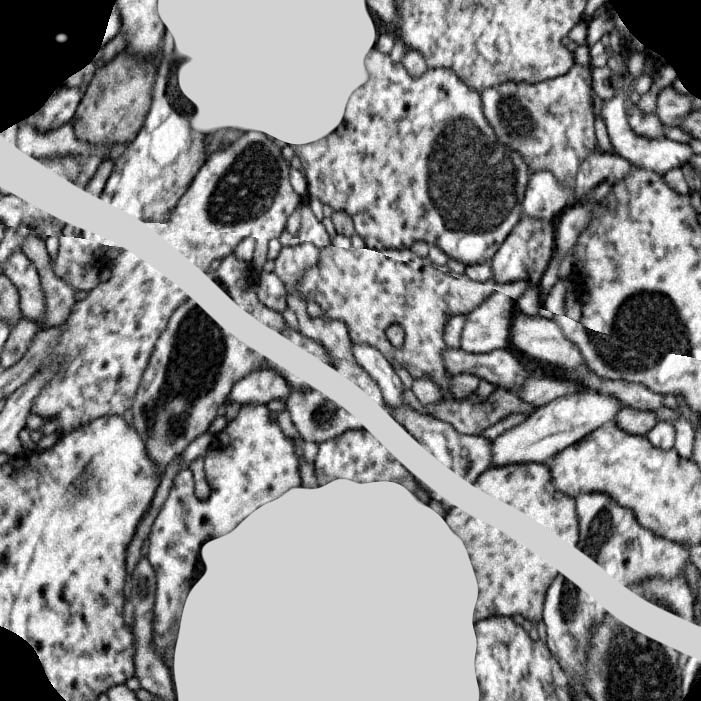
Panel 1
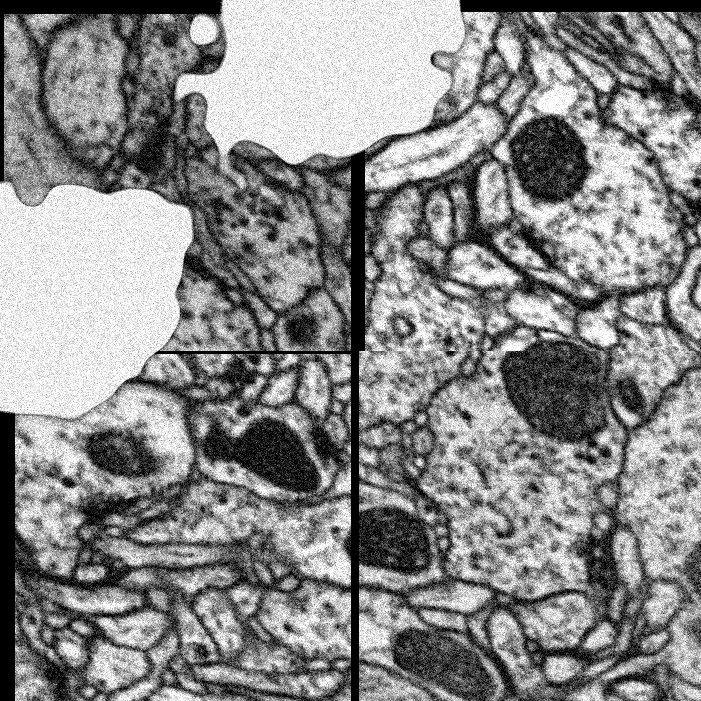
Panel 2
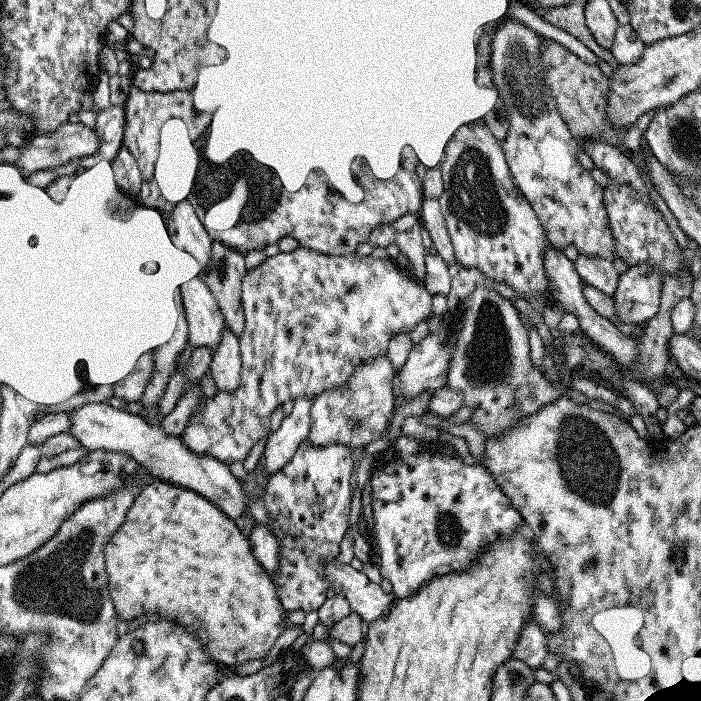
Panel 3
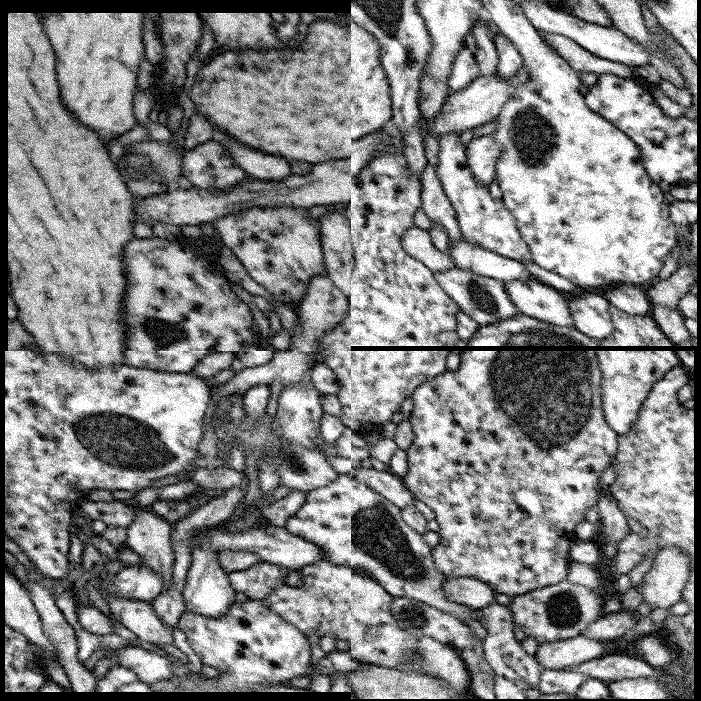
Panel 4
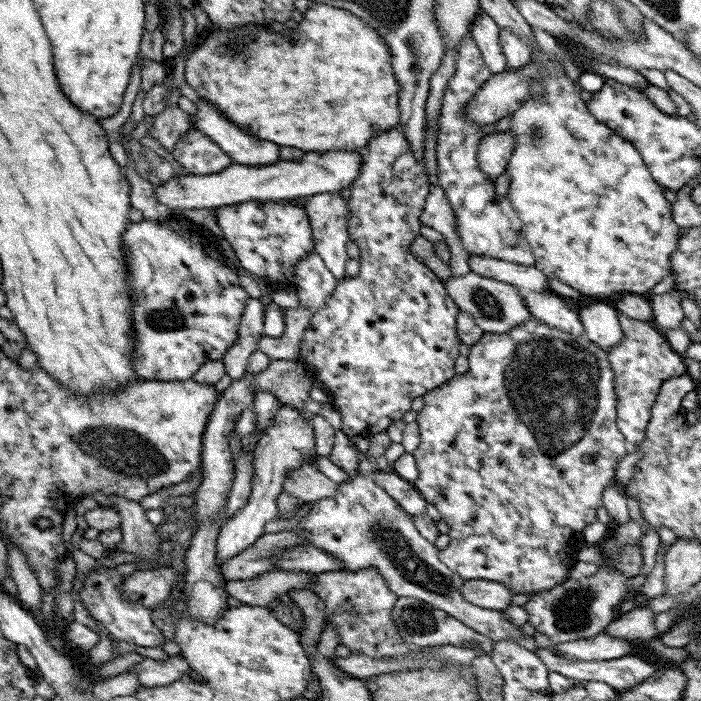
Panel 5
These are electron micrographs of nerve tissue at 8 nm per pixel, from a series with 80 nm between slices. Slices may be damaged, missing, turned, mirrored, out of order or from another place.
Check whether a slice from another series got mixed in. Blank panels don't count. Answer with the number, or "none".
none

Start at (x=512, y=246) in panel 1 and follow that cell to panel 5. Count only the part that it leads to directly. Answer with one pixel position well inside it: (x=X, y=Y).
(x=547, y=308)

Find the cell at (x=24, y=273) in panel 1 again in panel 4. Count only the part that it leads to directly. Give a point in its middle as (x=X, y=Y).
(x=207, y=593)

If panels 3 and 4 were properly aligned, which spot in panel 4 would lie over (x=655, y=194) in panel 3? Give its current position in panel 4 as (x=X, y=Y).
(x=267, y=682)

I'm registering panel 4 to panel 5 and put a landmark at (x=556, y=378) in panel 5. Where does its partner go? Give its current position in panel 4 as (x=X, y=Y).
(x=548, y=375)

